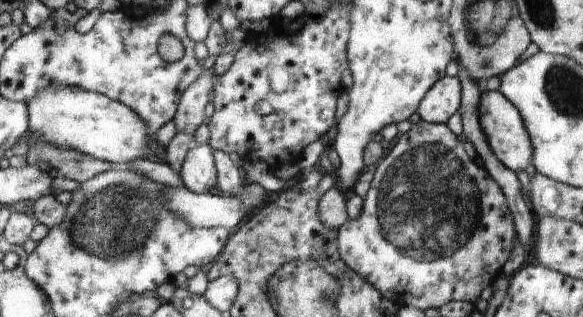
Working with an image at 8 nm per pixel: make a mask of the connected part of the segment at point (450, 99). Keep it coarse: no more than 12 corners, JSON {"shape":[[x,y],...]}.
{"shape":[[443,76],[419,103],[419,116],[446,123],[459,106],[462,83]]}

